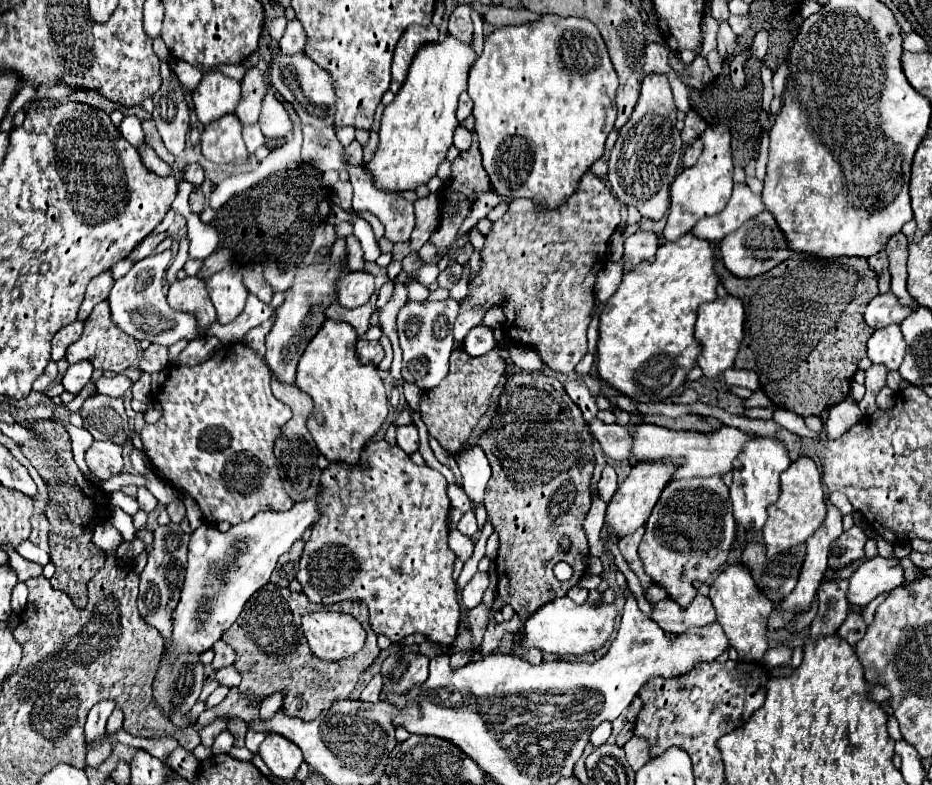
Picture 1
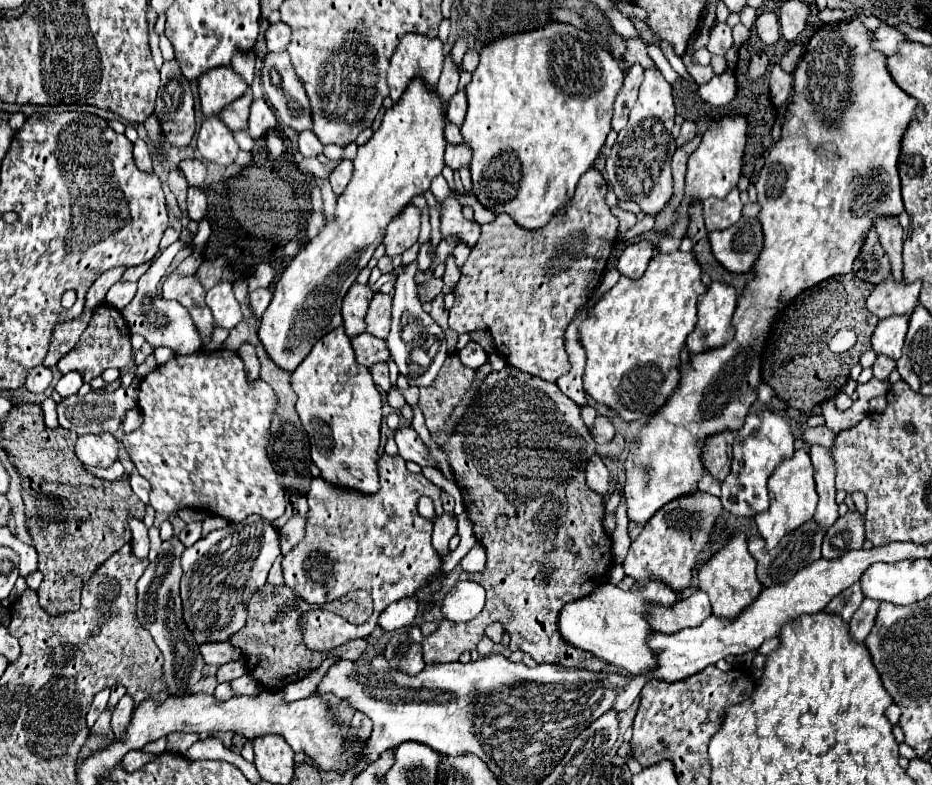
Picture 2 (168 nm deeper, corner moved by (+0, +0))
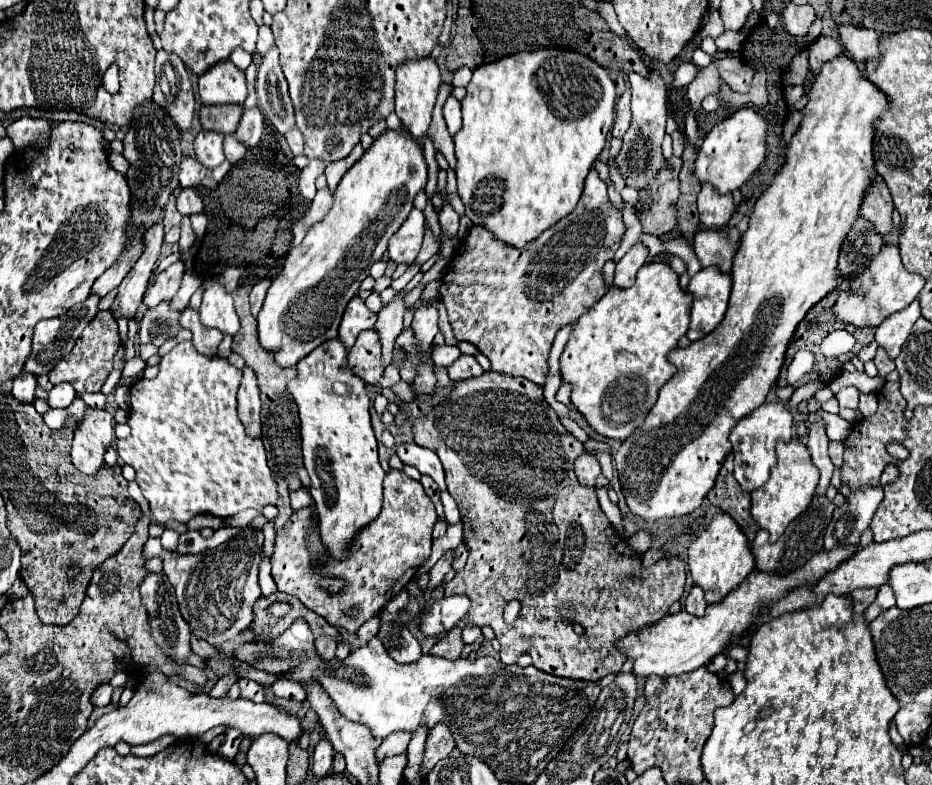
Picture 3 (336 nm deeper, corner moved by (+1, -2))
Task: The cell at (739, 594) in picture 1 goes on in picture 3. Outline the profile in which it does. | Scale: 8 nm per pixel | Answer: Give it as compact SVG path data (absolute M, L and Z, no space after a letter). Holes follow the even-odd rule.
M719 513L709 523L707 531L703 531L689 547L689 571L695 581L705 591L705 599L709 605L719 603L729 595L733 589L737 589L753 571L755 571L755 559L749 551L747 537L739 529L739 525L727 515Z

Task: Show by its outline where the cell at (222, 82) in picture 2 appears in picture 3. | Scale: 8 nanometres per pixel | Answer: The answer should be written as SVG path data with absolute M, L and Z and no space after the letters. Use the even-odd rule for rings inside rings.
M229 59L213 65L199 77L199 97L203 105L243 105L247 97L245 73L237 69Z

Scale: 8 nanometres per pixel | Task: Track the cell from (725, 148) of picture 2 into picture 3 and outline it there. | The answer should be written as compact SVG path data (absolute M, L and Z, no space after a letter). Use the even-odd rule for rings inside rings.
M739 109L731 117L719 121L705 137L697 161L695 161L695 177L701 185L713 185L721 195L739 189L753 171L765 159L765 121L753 109Z

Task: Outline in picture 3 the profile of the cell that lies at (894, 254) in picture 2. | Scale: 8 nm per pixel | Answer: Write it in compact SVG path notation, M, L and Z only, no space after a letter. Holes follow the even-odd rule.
M877 179L877 187L873 187L873 191L869 191L869 195L865 197L865 207L861 207L861 217L873 223L879 235L887 235L893 229L893 221L891 221L893 209L895 207L887 185L879 183Z

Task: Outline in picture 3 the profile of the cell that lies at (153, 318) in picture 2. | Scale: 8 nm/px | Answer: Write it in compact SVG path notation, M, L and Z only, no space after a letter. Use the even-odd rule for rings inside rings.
M204 213L190 216L194 233L198 239L202 239L207 231L208 219Z

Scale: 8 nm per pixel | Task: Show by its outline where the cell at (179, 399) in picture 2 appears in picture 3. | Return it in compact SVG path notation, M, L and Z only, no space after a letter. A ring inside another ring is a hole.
M183 341L177 347L173 347L161 359L161 371L159 371L159 375L155 379L139 379L131 387L131 405L129 405L129 419L127 419L127 423L131 425L131 437L117 441L117 453L123 459L123 463L129 463L137 471L135 481L139 483L143 497L149 501L151 515L155 517L157 523L167 523L169 519L175 519L179 523L187 523L191 517L195 517L199 513L211 513L211 515L217 515L217 517L231 517L231 515L237 515L239 511L243 511L243 509L255 509L255 511L263 513L263 509L267 505L277 503L277 499L279 499L277 481L275 481L275 477L273 477L273 473L271 473L271 469L267 465L263 439L261 437L249 437L247 431L245 431L245 425L241 423L239 413L237 413L235 395L237 395L239 383L241 383L241 371L237 367L233 367L229 361L225 361L223 357L217 357L217 355L205 357L193 347L191 341Z

